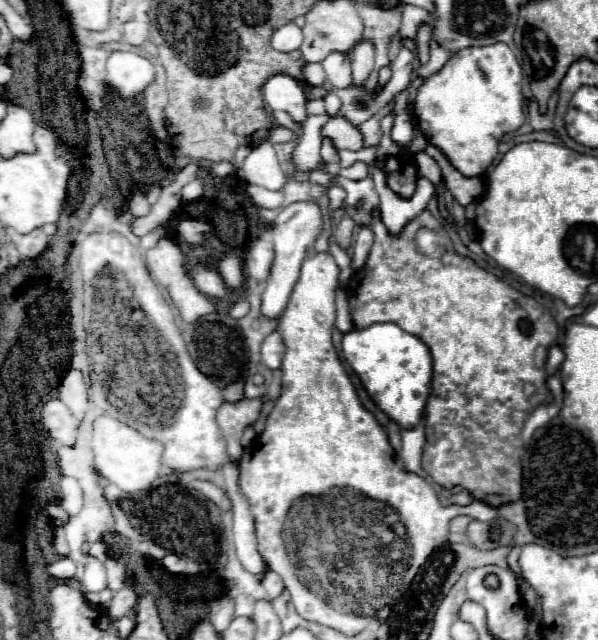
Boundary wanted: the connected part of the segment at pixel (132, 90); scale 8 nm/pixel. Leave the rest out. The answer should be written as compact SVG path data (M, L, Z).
M112 53L106 69L110 75L110 87L114 87L118 97L126 101L134 101L156 79L154 65L136 53Z

